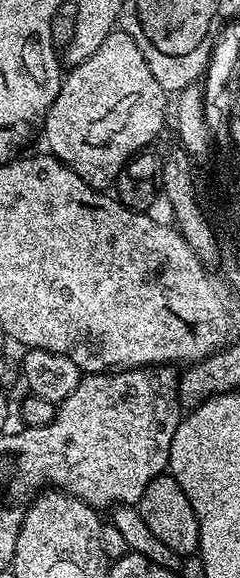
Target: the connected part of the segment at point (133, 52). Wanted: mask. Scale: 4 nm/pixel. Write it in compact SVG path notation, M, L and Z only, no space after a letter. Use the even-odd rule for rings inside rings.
M123 28L113 30L110 36L106 36L106 40L102 40L98 52L94 52L94 56L90 56L90 60L86 60L82 64L71 67L63 75L60 91L54 100L54 104L48 110L48 115L44 117L42 127L42 135L48 141L47 149L52 157L57 158L59 162L66 163L78 176L82 176L82 180L86 180L86 184L90 184L94 189L104 192L115 183L116 178L122 172L122 168L127 166L132 155L140 153L156 138L156 133L164 126L164 98L166 92L158 84L158 80L154 80L154 72L150 72L150 64L146 64L146 56L142 56L142 48L138 48L136 41L126 33Z

